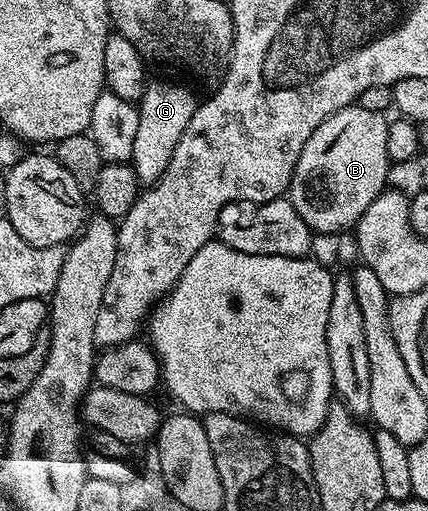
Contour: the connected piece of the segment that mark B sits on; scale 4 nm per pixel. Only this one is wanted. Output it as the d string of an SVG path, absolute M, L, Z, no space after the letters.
M351 105L332 113L308 137L308 145L300 153L296 161L296 169L290 178L290 190L288 198L290 204L300 213L300 217L308 226L311 232L319 235L338 235L355 226L358 218L376 201L376 197L384 190L387 190L386 178L390 175L392 164L388 157L388 129L390 123L387 116L381 111L372 109L360 109Z

